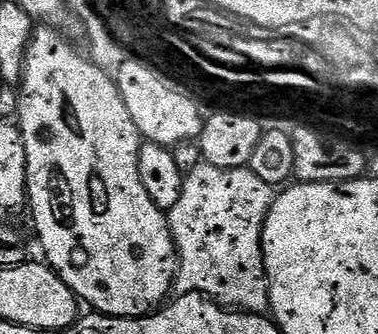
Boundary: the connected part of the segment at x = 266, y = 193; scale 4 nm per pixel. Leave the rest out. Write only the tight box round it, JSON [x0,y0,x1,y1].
[166,164,273,314]

